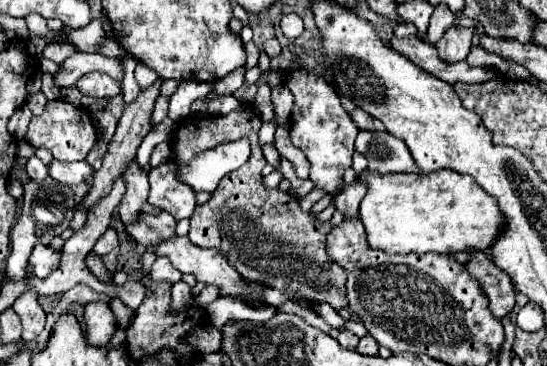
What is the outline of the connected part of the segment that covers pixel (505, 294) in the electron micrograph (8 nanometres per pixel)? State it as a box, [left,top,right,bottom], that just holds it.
[467,253,515,317]

